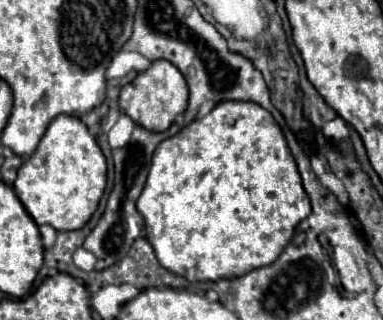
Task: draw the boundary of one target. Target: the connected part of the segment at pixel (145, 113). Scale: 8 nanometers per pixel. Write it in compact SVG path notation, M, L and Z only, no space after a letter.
M156 59L152 65L138 73L138 77L124 85L120 91L120 109L138 125L150 131L164 131L170 127L174 117L186 109L188 87L182 73L166 59Z

